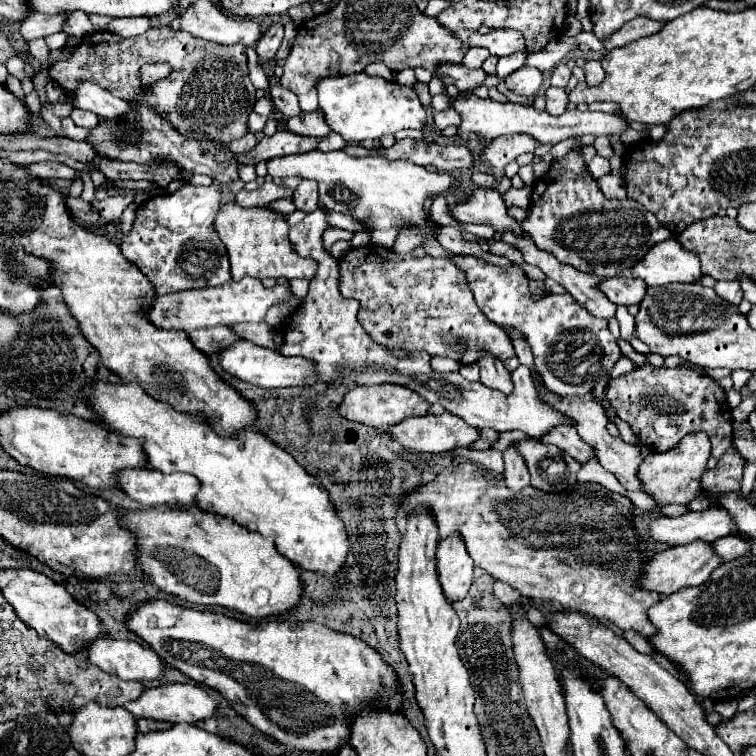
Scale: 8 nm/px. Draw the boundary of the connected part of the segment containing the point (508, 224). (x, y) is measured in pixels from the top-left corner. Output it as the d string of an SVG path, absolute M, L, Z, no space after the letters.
M474 188L472 196L466 202L450 206L450 214L458 222L490 224L500 232L504 228L514 228L516 234L524 234L520 230L520 224L508 216L500 192L492 188Z

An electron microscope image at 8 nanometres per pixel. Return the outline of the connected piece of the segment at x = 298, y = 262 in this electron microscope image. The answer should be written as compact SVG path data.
M226 204L226 208L216 218L216 232L224 242L230 264L232 264L232 280L242 280L244 276L252 278L306 278L312 280L316 276L316 260L302 258L296 254L288 240L288 224L286 216L264 210L264 208L240 208L236 204Z

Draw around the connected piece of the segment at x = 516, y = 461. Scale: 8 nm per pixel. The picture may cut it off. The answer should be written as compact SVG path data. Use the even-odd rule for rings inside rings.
M508 446L508 450L504 450L504 462L506 462L504 480L506 480L506 486L508 486L512 492L530 486L528 468L526 468L522 456L516 452L516 448Z

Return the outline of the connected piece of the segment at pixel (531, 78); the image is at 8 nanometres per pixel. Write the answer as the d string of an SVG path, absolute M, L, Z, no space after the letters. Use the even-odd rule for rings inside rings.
M524 66L516 72L512 72L512 76L508 76L504 82L512 92L516 92L520 96L534 96L542 84L542 72L538 68Z

